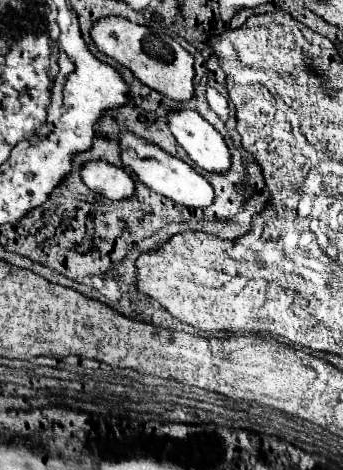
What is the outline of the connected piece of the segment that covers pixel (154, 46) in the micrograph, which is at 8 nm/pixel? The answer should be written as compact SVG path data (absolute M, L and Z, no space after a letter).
M107 16L93 24L91 38L97 44L97 48L117 60L121 66L129 68L133 76L143 82L145 86L151 86L153 90L161 92L163 96L175 100L175 102L187 102L193 98L193 76L195 76L195 58L189 54L177 40L163 32L155 32L147 26L133 24L119 16Z

